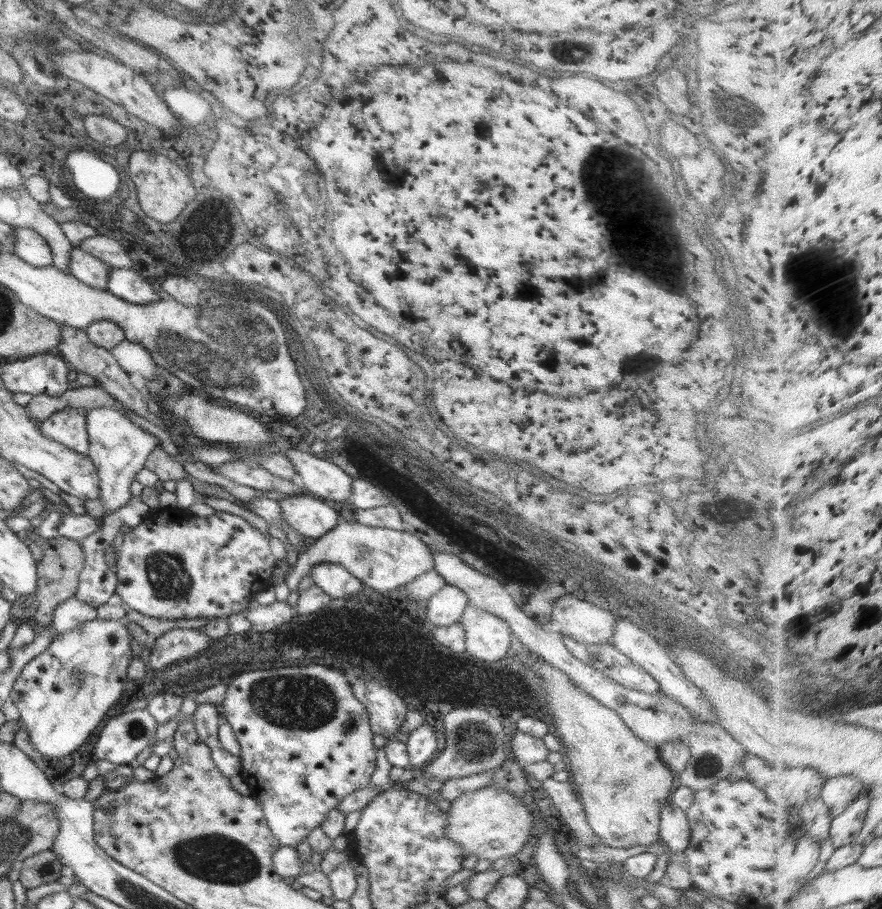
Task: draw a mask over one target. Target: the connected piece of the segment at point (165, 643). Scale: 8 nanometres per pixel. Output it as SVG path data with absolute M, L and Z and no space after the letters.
M198 629L168 630L154 641L154 647L150 651L150 666L154 672L159 672L179 660L196 656L202 652L202 648L206 650L208 646L210 638Z

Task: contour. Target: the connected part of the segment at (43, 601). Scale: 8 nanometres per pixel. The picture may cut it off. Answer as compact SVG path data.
M50 538L50 540L39 540L38 545L43 552L43 558L36 561L36 582L37 589L32 596L21 596L20 603L11 603L10 621L17 620L22 624L28 619L36 621L42 627L50 625L53 619L55 608L70 597L75 596L78 588L78 577L82 573L84 565L84 554L78 543L68 538Z

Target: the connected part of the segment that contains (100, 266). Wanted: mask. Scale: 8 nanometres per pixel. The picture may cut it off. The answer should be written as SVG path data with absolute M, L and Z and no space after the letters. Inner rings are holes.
M73 246L69 258L69 269L71 275L80 282L108 291L109 272L113 267L102 262L99 258Z

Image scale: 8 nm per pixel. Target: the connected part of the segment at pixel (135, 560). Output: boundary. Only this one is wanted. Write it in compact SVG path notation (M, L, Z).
M166 508L166 510L155 510L151 511L140 525L136 526L132 531L124 535L124 542L122 546L118 548L118 561L114 567L116 572L116 596L114 601L124 604L126 607L132 608L141 614L146 616L154 616L154 618L160 619L178 619L178 618L223 618L226 619L231 614L238 614L250 604L255 603L255 597L258 593L268 590L272 583L272 574L276 567L277 559L272 555L270 551L270 534L262 534L255 528L253 528L244 518L238 515L228 514L228 512L215 512L214 515L209 518L200 518L190 513L186 509L178 508Z

